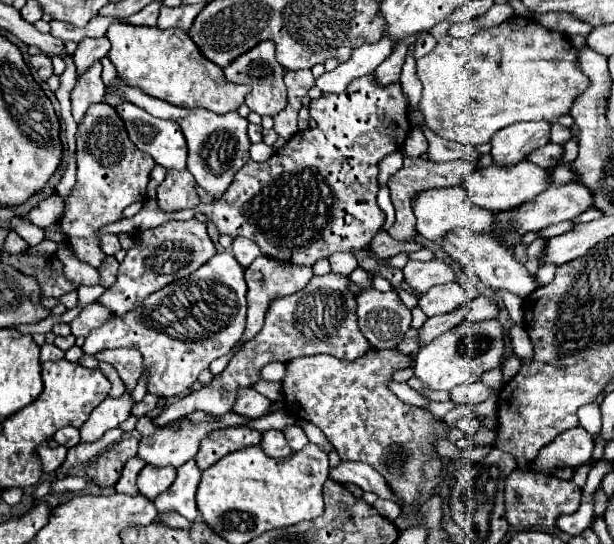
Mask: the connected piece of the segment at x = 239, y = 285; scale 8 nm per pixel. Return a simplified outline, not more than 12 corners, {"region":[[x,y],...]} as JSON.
{"region":[[229,250],[113,314],[85,354],[137,348],[147,394],[173,398],[245,330]]}

